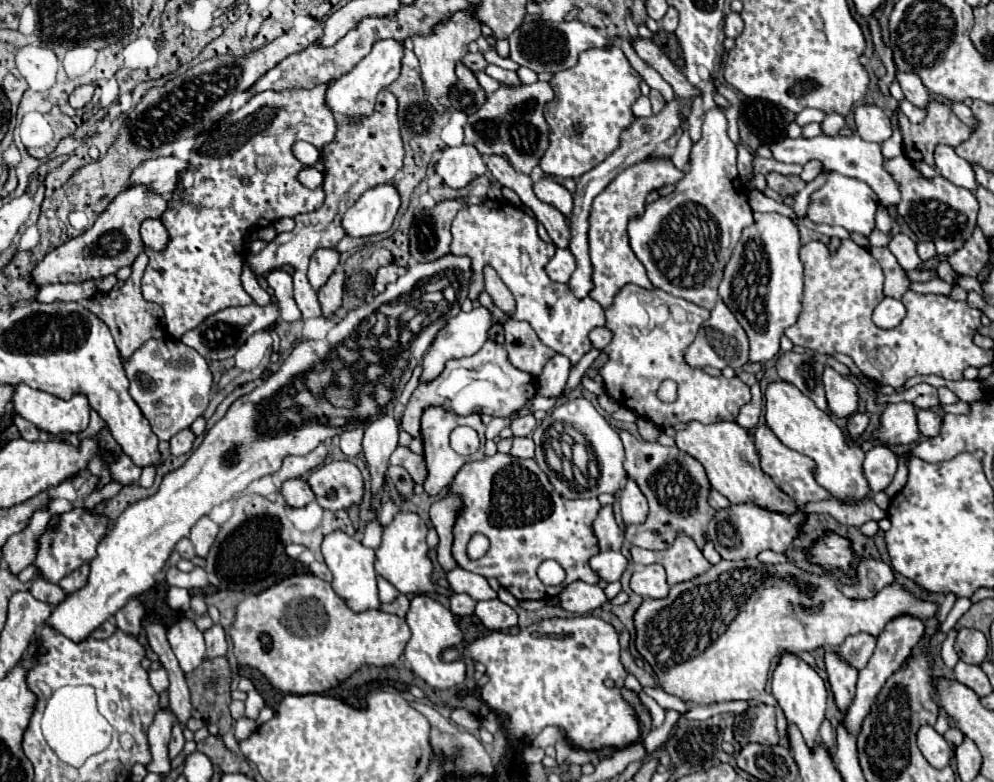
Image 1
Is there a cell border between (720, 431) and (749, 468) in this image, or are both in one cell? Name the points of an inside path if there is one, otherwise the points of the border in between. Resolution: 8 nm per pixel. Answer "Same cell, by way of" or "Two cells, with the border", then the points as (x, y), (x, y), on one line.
Same cell, by way of (729, 451)

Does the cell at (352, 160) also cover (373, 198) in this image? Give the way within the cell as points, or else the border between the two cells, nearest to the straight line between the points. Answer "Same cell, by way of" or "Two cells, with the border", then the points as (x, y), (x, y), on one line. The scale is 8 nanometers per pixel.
Two cells, with the border (346, 235), (344, 227), (345, 212), (357, 202), (365, 190), (376, 186), (378, 183), (390, 182), (396, 179)

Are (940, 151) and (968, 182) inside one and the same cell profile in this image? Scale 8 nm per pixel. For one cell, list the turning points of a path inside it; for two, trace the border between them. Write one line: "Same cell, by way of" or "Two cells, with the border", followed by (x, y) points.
Same cell, by way of (953, 164)

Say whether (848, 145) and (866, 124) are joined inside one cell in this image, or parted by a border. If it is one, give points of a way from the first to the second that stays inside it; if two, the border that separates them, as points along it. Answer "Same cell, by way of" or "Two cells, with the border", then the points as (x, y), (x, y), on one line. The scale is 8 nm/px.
Two cells, with the border (855, 132), (859, 136), (861, 136), (863, 140), (868, 140), (869, 142), (877, 142), (877, 144), (881, 145)

